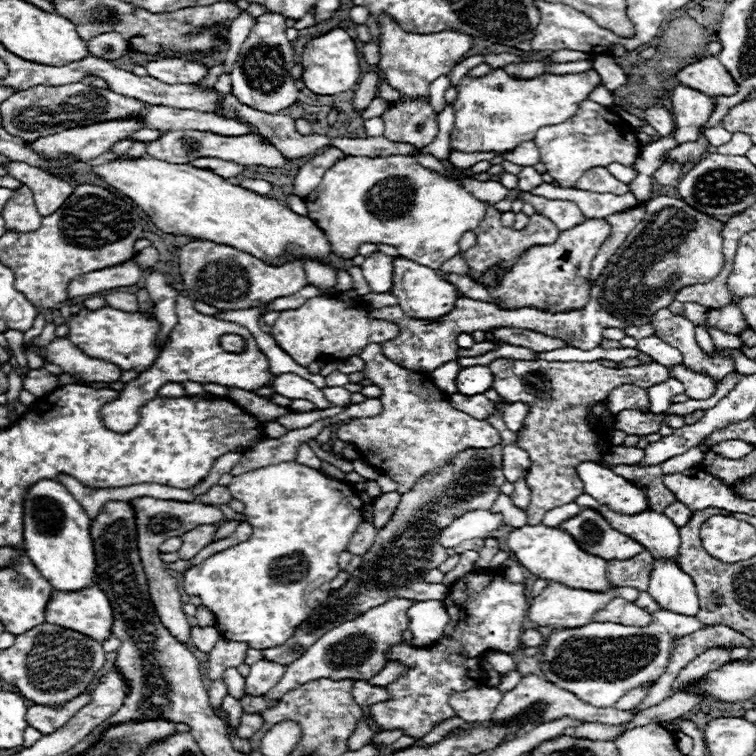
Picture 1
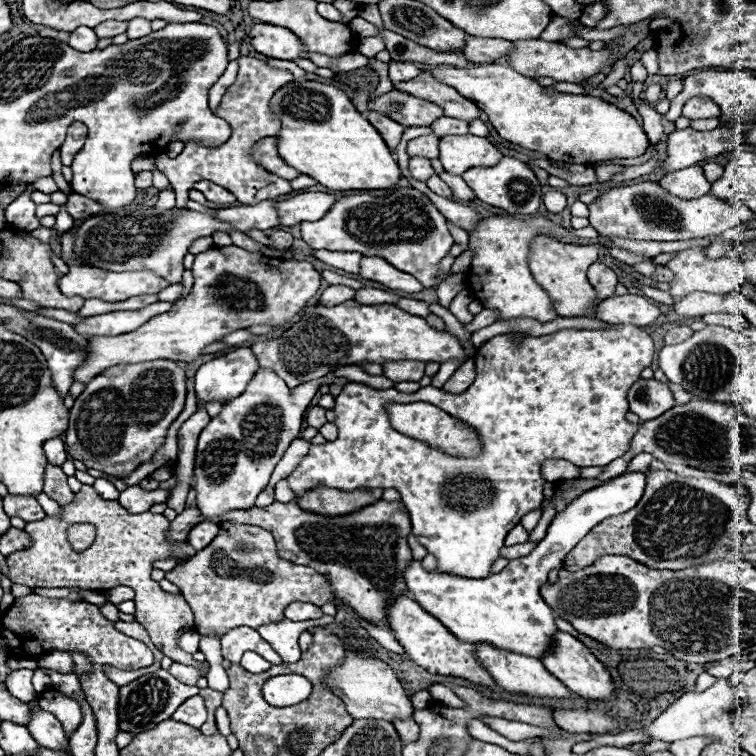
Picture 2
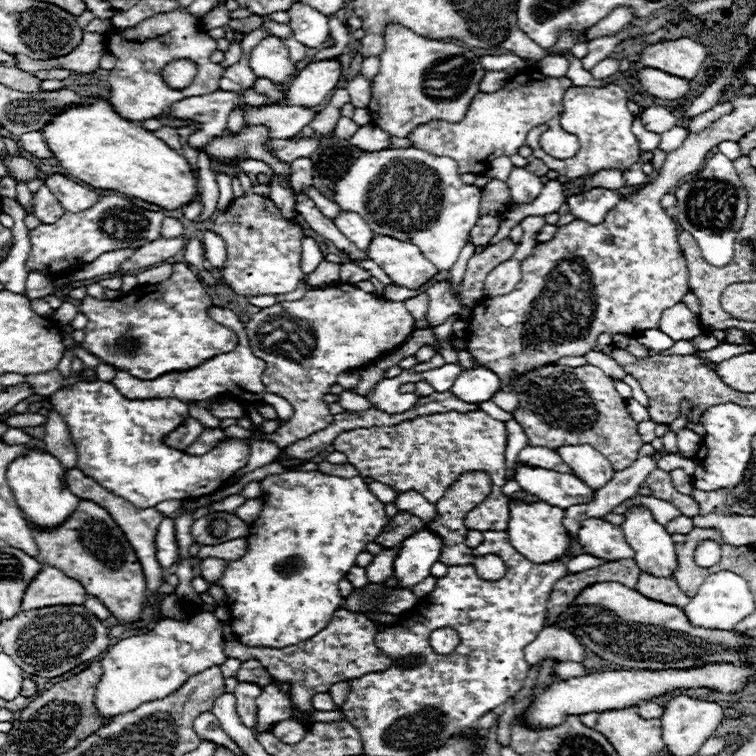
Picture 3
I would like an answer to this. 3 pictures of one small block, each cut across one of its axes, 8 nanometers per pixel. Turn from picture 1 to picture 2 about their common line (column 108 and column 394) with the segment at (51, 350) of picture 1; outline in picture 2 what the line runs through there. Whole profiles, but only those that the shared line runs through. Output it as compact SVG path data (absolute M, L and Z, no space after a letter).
M408 360L408 362L386 362L384 376L392 382L418 382L424 376L424 362Z

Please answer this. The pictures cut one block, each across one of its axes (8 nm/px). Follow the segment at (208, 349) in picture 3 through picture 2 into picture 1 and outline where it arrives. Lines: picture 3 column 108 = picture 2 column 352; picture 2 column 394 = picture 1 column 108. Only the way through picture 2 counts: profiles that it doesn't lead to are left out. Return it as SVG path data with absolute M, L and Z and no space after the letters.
M104 306L100 310L82 310L80 314L72 316L68 338L76 348L80 348L84 354L92 358L108 360L124 370L142 372L156 360L160 352L160 348L154 346L154 336L158 330L158 320L146 320L140 312L122 312Z

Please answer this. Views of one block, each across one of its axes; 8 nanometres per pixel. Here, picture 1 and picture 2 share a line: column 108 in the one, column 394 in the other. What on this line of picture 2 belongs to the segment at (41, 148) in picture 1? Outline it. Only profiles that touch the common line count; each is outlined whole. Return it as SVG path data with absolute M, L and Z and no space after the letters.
M366 112L364 116L366 116L368 122L382 134L382 138L384 138L386 144L388 144L388 148L394 150L394 148L398 146L398 142L400 142L400 136L402 136L402 132L404 132L404 126L400 126L398 122L390 120L388 116L384 116L384 114L380 114L380 112Z

